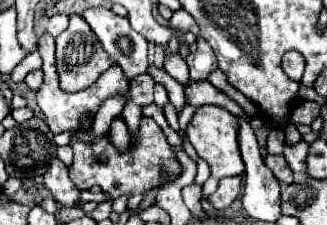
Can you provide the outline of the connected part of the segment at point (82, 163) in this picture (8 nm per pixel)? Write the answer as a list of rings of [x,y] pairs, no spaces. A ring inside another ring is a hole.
[[[142,118],[140,140],[138,140],[138,144],[132,144],[132,146],[138,146],[138,148],[130,148],[126,154],[120,154],[116,148],[112,148],[108,138],[94,140],[92,144],[72,140],[70,146],[74,150],[74,160],[72,160],[72,166],[70,166],[72,182],[80,190],[100,186],[112,198],[118,198],[122,194],[140,194],[140,192],[146,192],[150,188],[160,186],[162,184],[160,170],[162,168],[166,172],[170,172],[172,176],[182,172],[172,148],[166,142],[166,136],[164,136],[162,128],[152,118]]]

